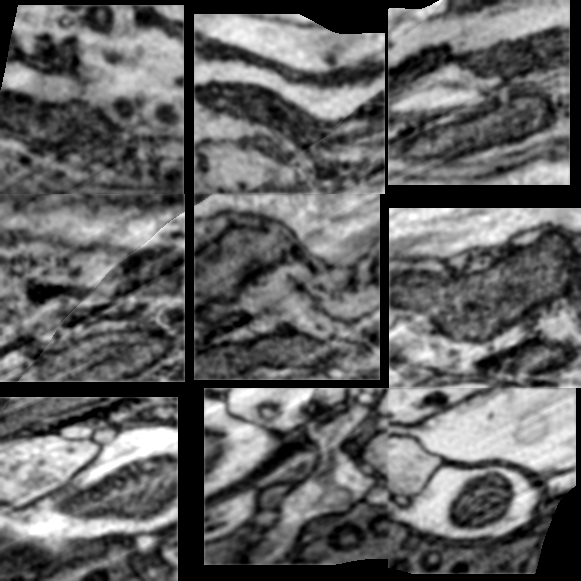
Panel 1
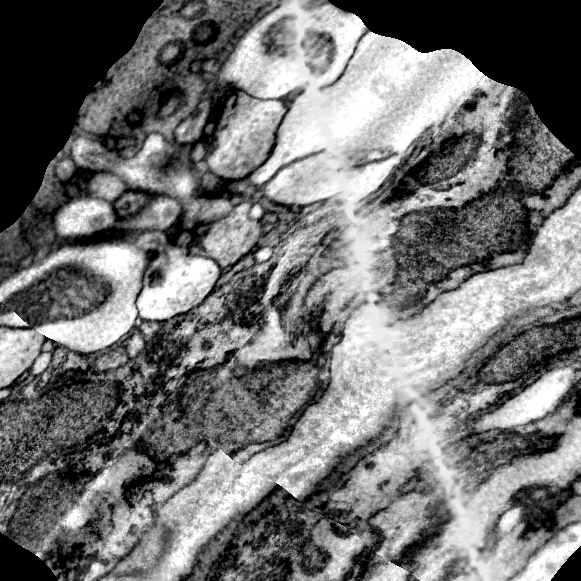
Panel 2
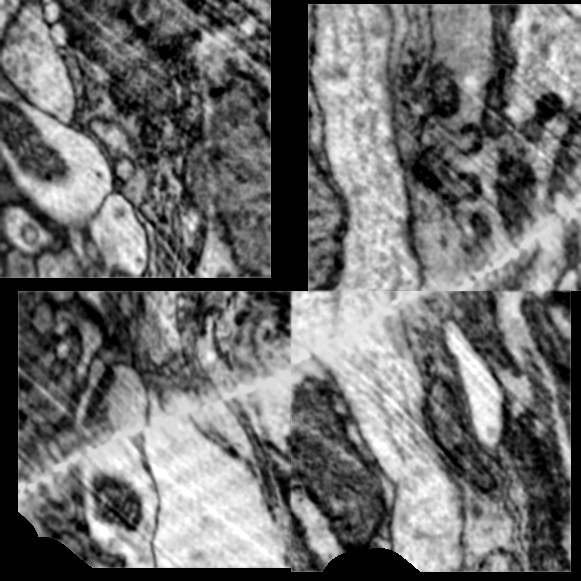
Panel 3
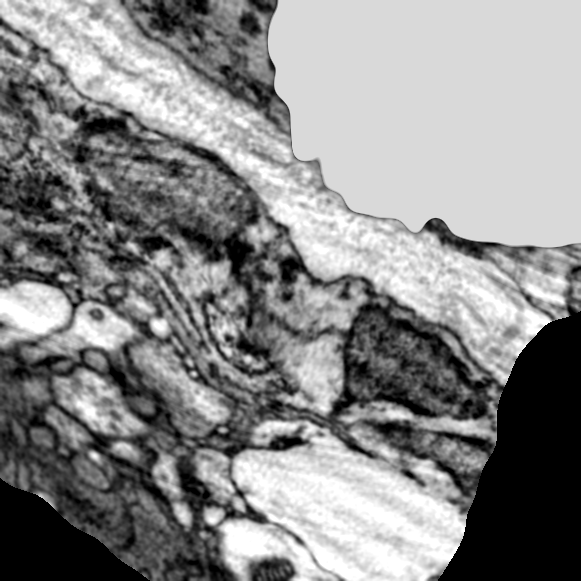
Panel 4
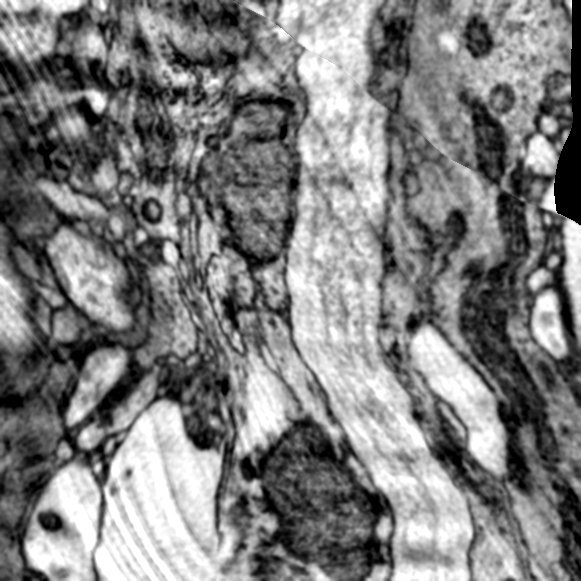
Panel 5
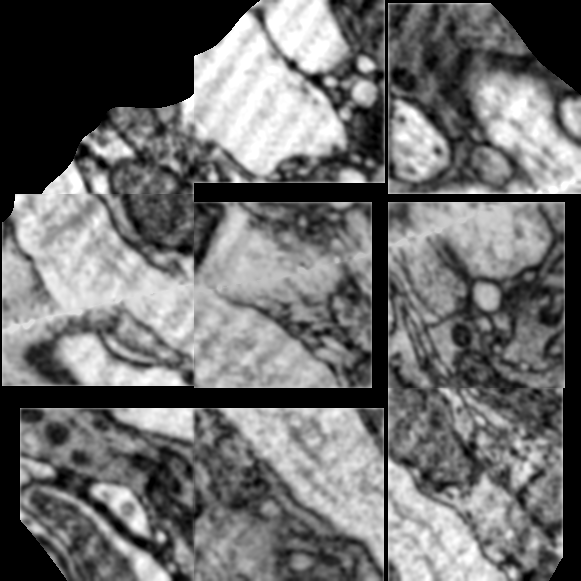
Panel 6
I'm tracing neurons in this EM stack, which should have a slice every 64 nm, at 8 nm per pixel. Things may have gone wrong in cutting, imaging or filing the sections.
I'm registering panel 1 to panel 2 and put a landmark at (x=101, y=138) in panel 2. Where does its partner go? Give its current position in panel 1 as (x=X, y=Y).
(x=299, y=552)

